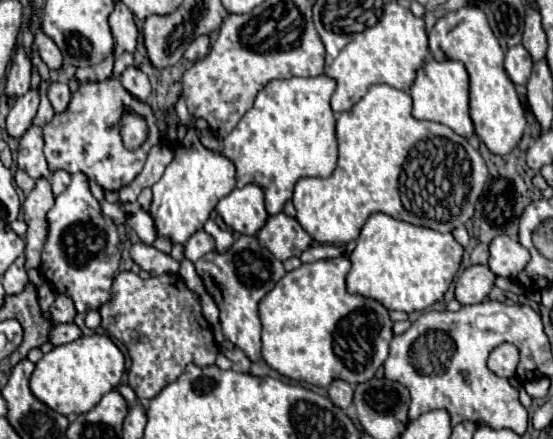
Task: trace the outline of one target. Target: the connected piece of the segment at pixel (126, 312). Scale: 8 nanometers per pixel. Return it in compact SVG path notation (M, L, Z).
M120 272L112 284L112 298L102 304L102 328L118 338L132 358L128 386L138 398L152 400L166 384L174 382L188 364L212 366L218 354L210 324L202 316L198 294L180 276L162 274L142 280L134 272Z

